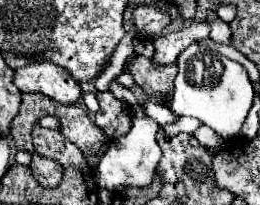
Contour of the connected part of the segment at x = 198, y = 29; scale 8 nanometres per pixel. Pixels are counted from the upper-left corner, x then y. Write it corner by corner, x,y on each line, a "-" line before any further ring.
195,22
187,28
181,28
177,32
169,32
163,36
157,36
153,40
155,46
155,54
151,58
151,62
167,66
167,64
175,64
177,56
193,42
199,38
207,38
209,36
209,26
205,22

